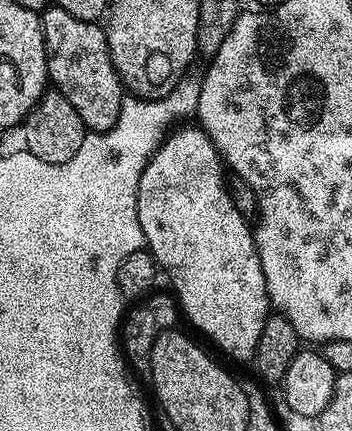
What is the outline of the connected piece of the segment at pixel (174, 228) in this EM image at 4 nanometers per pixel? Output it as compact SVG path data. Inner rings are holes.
M192 123L173 128L146 163L136 196L138 223L148 252L157 266L168 272L168 281L189 323L234 360L249 360L256 356L262 327L270 315L266 275L262 275L253 230L236 208L226 181L224 185L226 166L220 153L203 129L188 124Z

